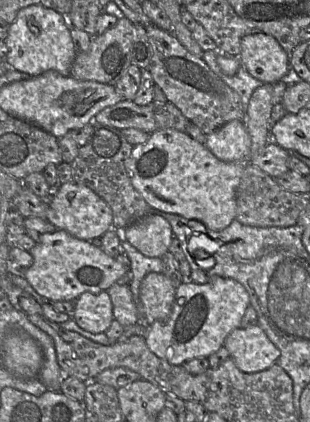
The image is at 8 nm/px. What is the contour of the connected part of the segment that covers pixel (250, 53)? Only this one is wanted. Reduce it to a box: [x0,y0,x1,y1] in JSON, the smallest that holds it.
[241,32,290,84]

